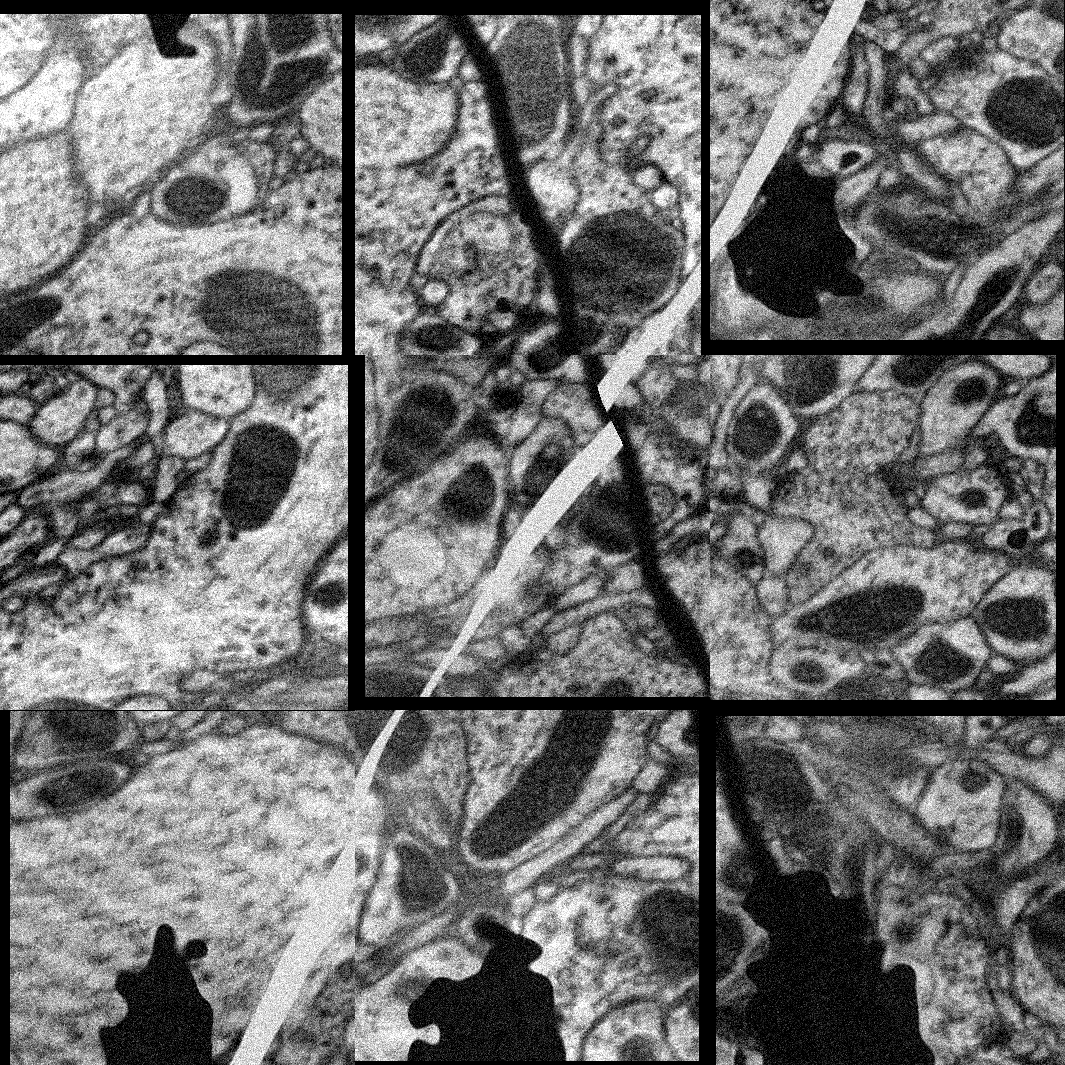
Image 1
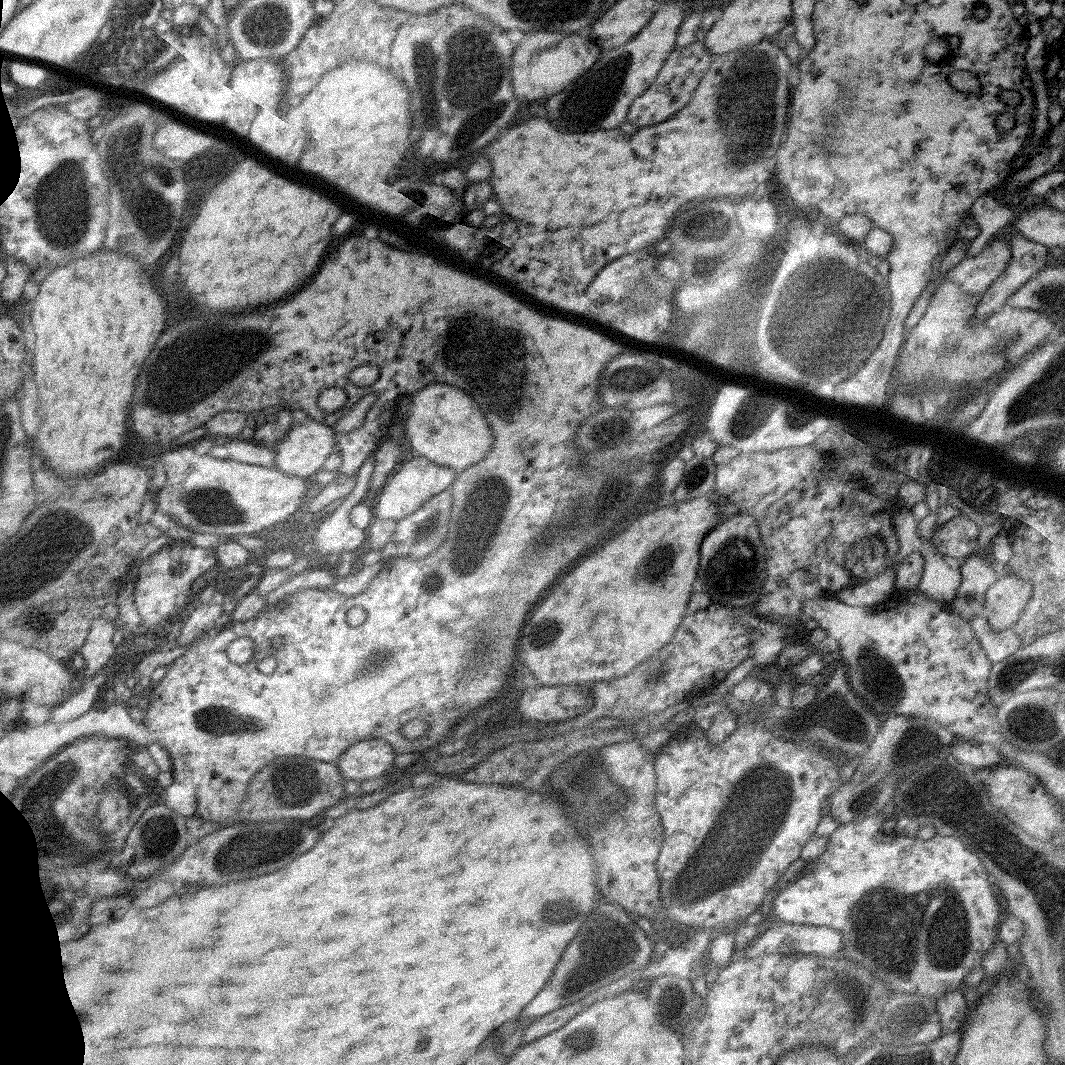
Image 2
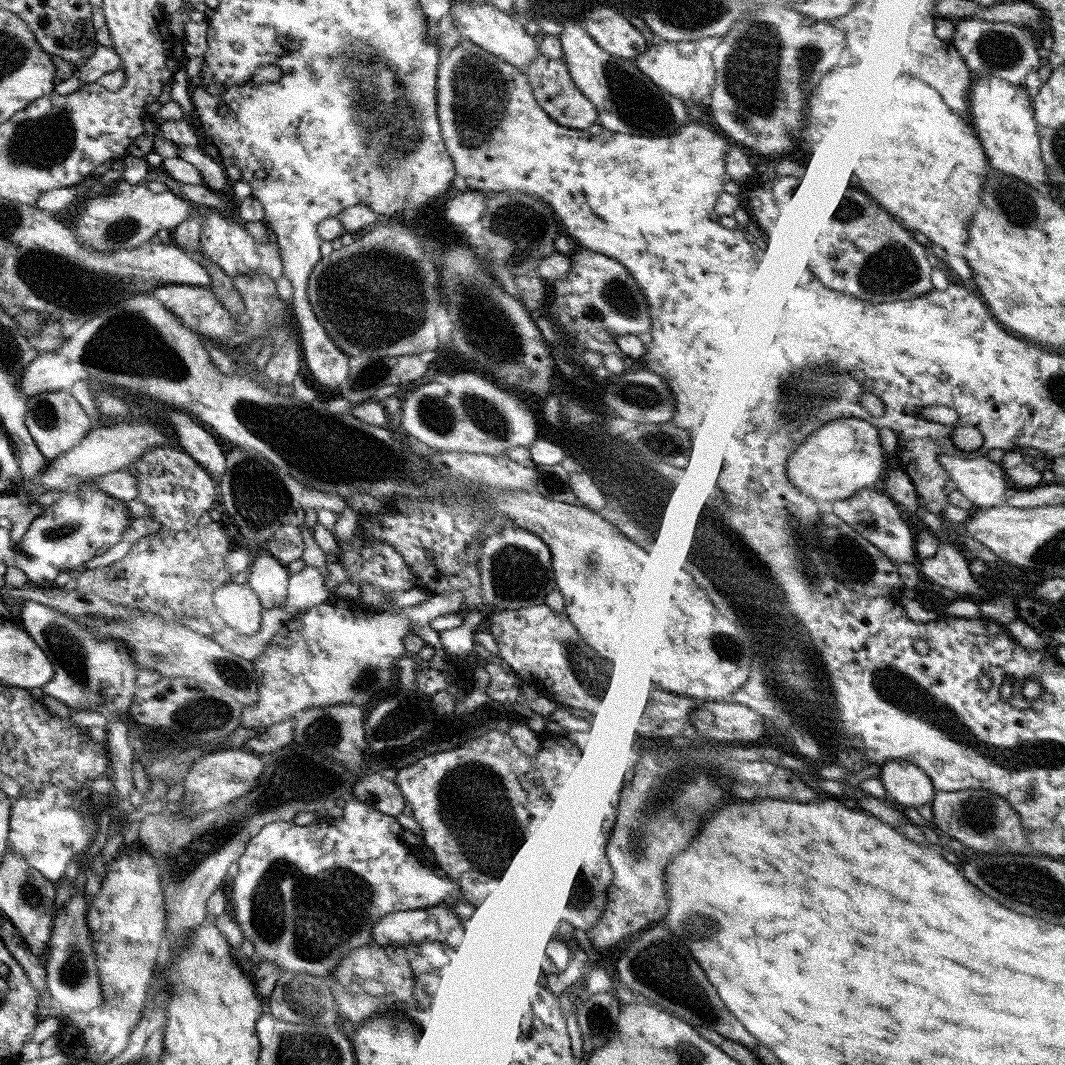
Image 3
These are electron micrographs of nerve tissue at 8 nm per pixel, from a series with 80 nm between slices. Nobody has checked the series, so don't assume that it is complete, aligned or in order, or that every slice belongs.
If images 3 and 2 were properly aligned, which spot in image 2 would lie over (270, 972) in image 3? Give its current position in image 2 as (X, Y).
(942, 994)

